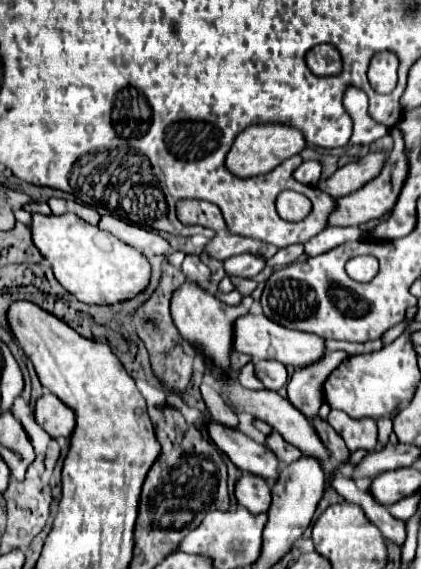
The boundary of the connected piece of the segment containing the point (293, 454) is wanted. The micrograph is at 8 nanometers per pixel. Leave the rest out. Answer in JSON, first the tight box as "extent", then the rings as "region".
{"extent":[266,430,302,464],"region":[[[276,430],[268,436],[266,444],[268,444],[268,448],[272,448],[272,452],[276,454],[276,458],[278,458],[280,462],[284,462],[284,464],[290,464],[290,462],[298,460],[300,454],[302,454],[300,450],[292,448],[292,444],[288,444]]]}

